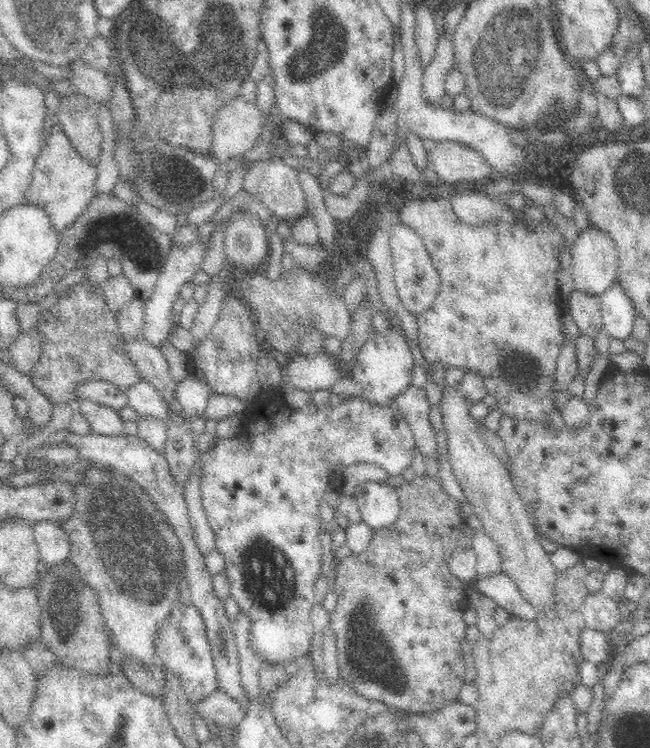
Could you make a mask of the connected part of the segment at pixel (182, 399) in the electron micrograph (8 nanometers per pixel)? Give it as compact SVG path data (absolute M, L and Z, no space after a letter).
M185 374L177 380L175 398L186 417L203 417L212 396L218 396L207 383Z

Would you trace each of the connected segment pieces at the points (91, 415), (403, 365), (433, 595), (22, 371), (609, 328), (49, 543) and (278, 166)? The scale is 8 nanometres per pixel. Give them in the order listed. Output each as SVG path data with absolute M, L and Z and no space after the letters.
M82 402L77 408L86 418L92 433L109 438L116 438L124 434L125 424L114 410L92 402Z
M388 330L376 333L361 350L354 368L353 379L362 389L360 399L373 406L395 405L396 398L406 394L408 388L412 388L415 364L413 353L406 342L402 330Z
M414 477L412 482L399 482L395 487L395 492L398 496L400 511L396 520L389 526L383 529L373 531L371 541L368 548L357 555L350 555L339 561L337 566L337 577L334 582L335 591L337 594L337 603L332 610L330 616L330 626L336 632L336 648L338 648L338 666L340 666L340 674L346 682L354 684L354 688L370 700L380 700L391 709L400 710L409 713L429 714L436 710L440 710L446 702L457 701L462 685L467 681L465 674L466 665L462 663L463 651L461 643L465 640L465 630L467 625L462 616L467 611L468 603L464 599L464 592L469 588L468 583L461 581L450 572L448 562L456 549L456 543L460 534L464 532L465 527L462 524L461 513L459 510L459 502L449 497L442 484L435 477Z
M36 327L30 329L28 333L19 333L7 349L11 367L17 374L27 378L31 378L32 370L38 363L41 351L40 333L36 331Z
M616 282L602 296L602 329L614 340L626 340L633 332L634 307L626 291Z
M42 521L33 525L38 560L48 567L62 564L68 556L70 541L64 529L52 521Z
M277 157L271 161L258 160L254 163L245 175L243 189L250 193L253 201L262 202L274 220L286 220L286 218L301 218L306 215L304 193L299 182L298 170L282 163Z

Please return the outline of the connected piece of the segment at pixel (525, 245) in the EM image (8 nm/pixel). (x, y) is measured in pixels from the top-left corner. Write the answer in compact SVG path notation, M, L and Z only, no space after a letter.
M445 194L434 199L407 199L404 201L397 220L397 223L411 227L420 235L424 248L430 257L430 261L432 261L432 265L436 267L438 278L440 279L438 294L432 308L417 316L419 347L430 368L440 367L445 370L449 368L462 369L478 374L483 379L486 393L496 400L498 404L497 411L507 418L517 420L517 422L530 422L533 426L543 426L544 430L550 426L551 414L555 411L560 412L556 407L556 399L560 391L554 389L554 384L556 384L558 356L560 356L565 340L564 333L560 330L560 318L564 310L556 304L556 294L560 290L556 280L556 270L558 270L559 257L561 255L561 233L555 224L552 226L548 225L550 218L546 216L543 221L533 223L534 226L532 227L524 227L516 222L508 222L507 220L488 220L488 222L482 222L482 224L466 224L454 214L450 206L449 196Z

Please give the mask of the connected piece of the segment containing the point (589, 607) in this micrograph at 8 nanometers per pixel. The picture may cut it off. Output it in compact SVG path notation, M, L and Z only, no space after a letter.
M601 590L588 593L584 598L580 612L584 617L585 628L602 632L614 629L622 619L618 612L617 601L606 596Z

